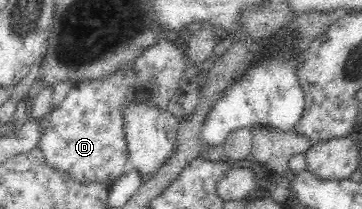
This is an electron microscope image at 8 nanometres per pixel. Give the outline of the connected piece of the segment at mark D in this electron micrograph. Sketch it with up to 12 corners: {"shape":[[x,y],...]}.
{"shape":[[167,37],[74,84],[46,115],[46,165],[110,188],[130,168],[123,108],[166,111],[188,64]]}

